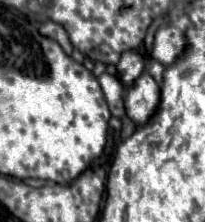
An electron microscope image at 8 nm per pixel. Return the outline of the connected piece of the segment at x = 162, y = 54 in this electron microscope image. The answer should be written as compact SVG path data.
M164 25L158 29L154 37L154 47L152 47L152 59L160 61L164 67L172 65L180 53L184 53L184 31L174 27L174 25Z

